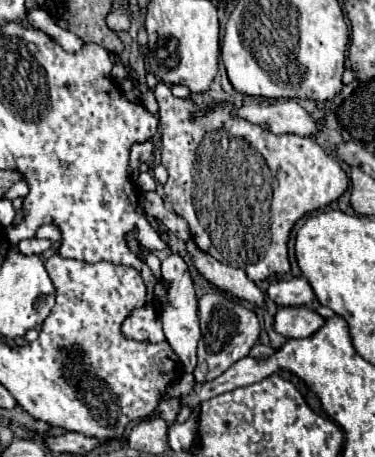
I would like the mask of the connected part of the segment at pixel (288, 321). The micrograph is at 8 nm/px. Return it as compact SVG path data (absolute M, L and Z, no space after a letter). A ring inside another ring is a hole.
M306 306L280 308L274 320L274 330L284 338L306 338L324 324L324 318Z

